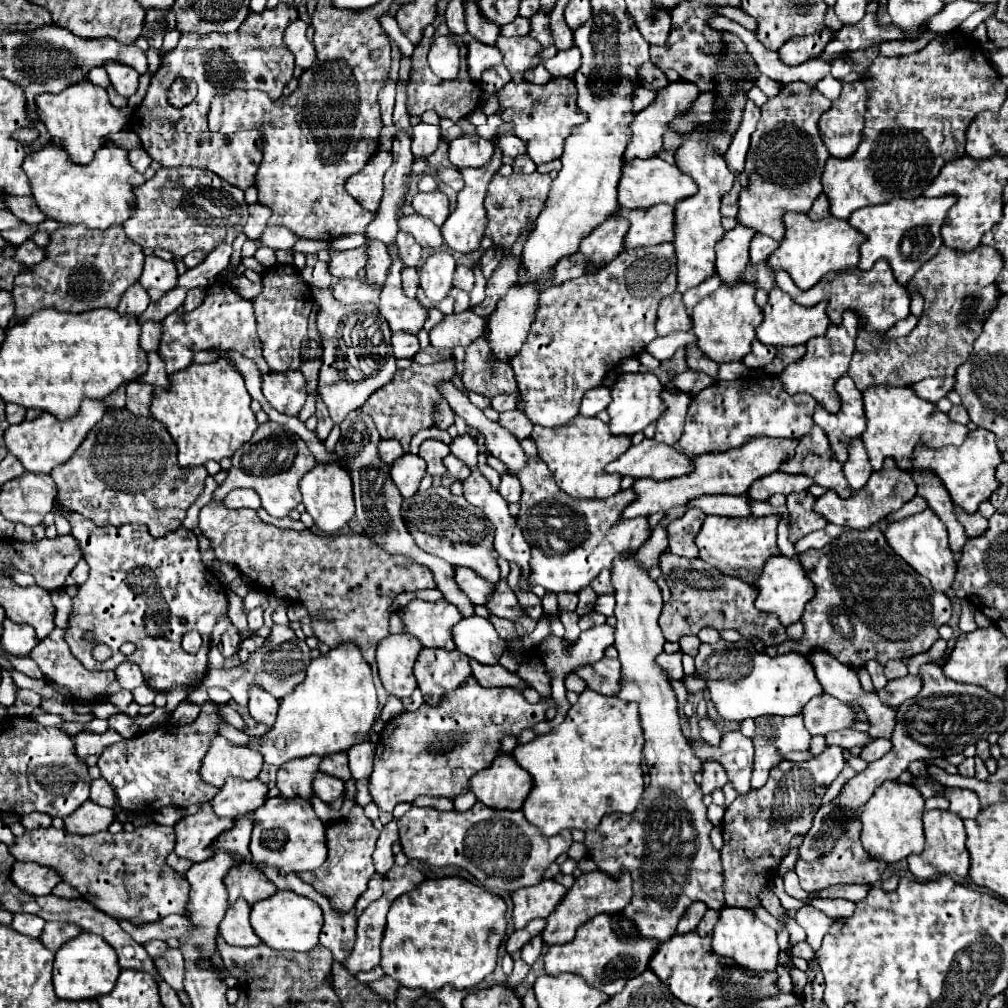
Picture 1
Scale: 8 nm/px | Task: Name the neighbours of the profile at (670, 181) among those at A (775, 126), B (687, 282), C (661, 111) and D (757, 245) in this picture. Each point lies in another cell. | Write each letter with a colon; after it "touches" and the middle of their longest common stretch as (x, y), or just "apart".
A: apart
B: touches (691, 179)
C: touches (640, 157)
D: apart

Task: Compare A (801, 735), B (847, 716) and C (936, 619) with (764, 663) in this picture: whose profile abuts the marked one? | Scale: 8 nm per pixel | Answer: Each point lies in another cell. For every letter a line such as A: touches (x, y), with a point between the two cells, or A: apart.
A: touches (778, 715)
B: touches (809, 700)
C: touches (788, 652)

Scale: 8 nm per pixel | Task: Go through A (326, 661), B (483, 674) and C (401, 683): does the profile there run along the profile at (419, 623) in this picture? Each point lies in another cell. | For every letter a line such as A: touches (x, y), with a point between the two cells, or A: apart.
A: apart
B: apart
C: touches (415, 638)

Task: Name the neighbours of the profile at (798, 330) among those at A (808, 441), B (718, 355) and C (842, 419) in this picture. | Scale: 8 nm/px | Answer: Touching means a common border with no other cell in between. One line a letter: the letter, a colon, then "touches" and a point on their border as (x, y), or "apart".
A: apart
B: touches (759, 324)
C: apart

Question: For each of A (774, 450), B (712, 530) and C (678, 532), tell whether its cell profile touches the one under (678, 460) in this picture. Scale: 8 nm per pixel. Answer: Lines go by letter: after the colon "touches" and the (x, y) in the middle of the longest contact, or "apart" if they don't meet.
A: touches (668, 478)
B: apart
C: apart

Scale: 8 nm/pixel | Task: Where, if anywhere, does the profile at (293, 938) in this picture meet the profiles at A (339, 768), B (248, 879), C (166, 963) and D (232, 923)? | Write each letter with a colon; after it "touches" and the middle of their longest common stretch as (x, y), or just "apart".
A: apart
B: touches (265, 898)
C: apart
D: touches (252, 927)

